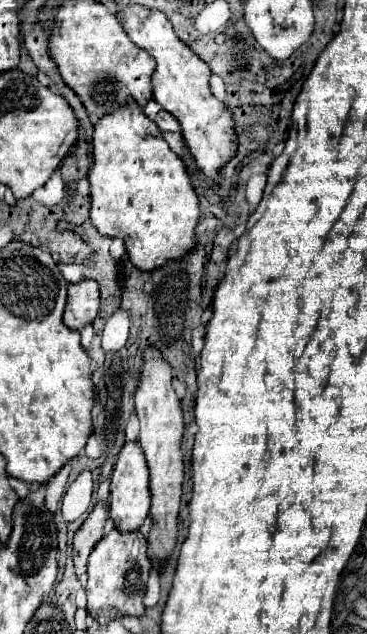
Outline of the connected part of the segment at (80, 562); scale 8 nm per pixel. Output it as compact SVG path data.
M99 501L93 507L93 511L89 513L89 517L83 521L79 531L75 533L75 537L73 537L73 563L75 563L77 575L81 575L85 571L85 565L87 565L87 559L89 559L93 545L103 537L107 515L109 515L109 507Z

